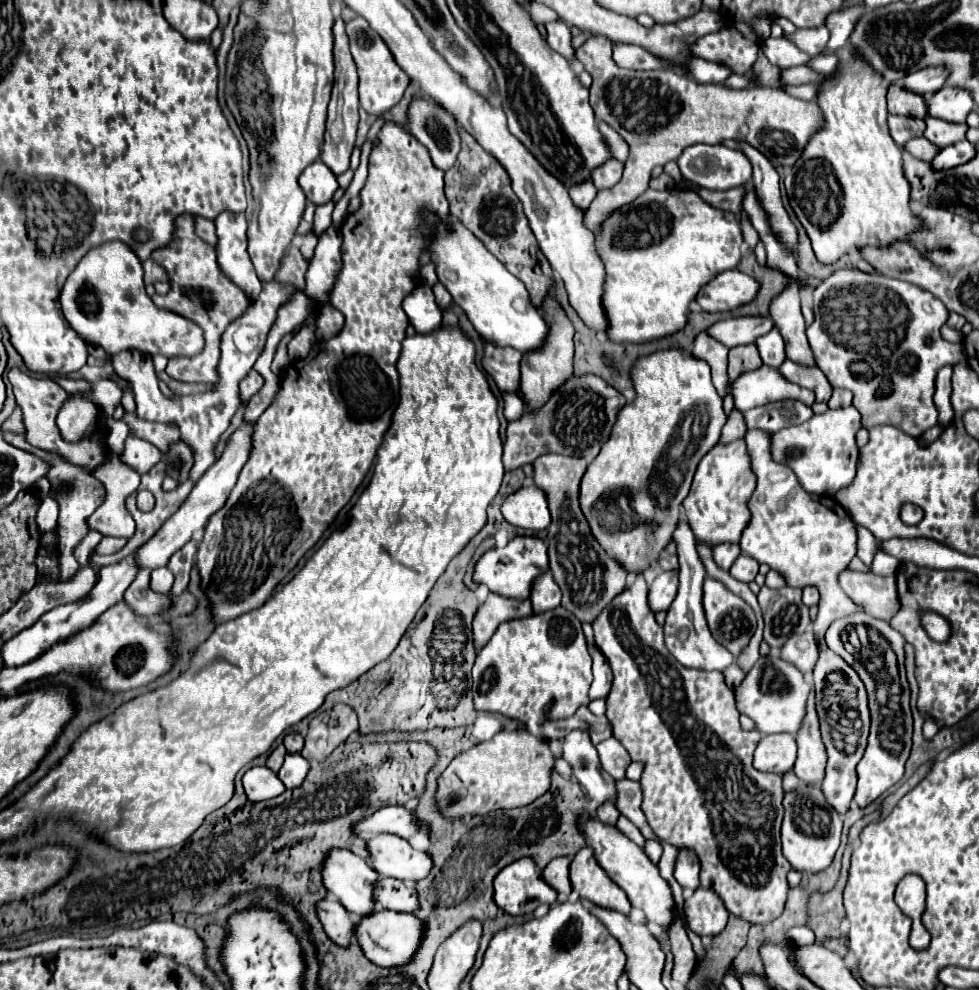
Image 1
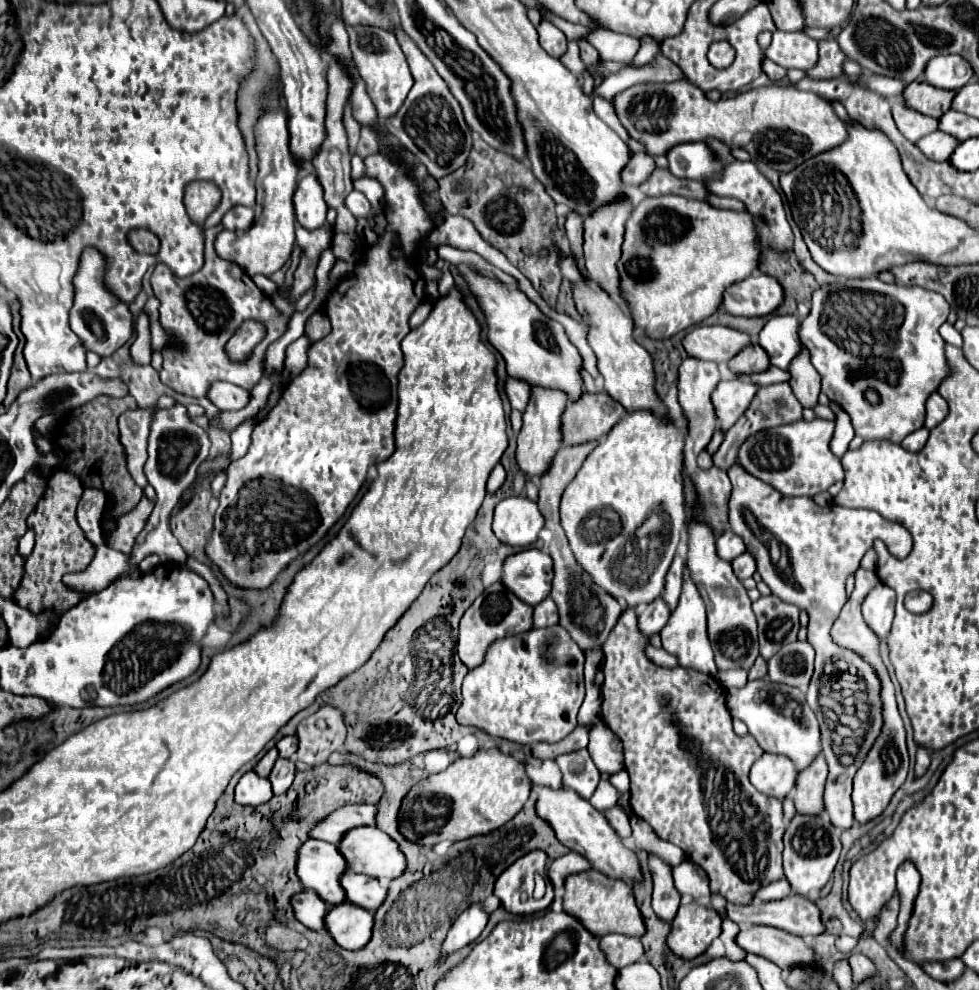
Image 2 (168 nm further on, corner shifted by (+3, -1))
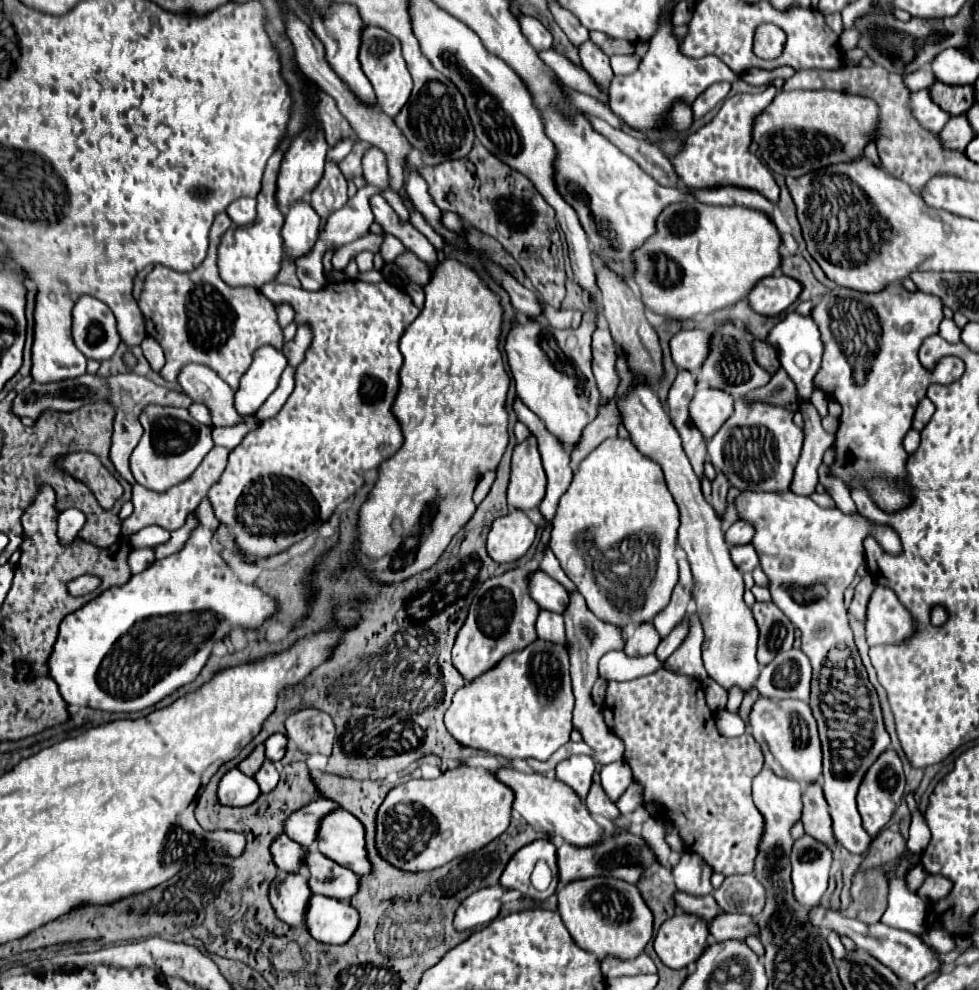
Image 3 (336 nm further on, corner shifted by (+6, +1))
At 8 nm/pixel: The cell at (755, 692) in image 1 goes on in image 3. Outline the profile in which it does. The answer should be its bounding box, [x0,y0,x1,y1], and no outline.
[750,698,822,784]

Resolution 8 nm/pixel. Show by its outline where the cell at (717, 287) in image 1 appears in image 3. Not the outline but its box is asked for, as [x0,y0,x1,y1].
[748,274,802,316]

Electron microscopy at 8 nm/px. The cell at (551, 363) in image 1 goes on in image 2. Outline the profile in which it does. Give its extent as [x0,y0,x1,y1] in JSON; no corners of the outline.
[515,388,567,480]

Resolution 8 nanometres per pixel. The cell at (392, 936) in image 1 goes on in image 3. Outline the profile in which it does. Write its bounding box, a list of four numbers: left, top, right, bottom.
[306,896,360,944]

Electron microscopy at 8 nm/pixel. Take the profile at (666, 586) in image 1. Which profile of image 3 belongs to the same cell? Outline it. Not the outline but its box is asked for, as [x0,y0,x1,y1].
[624,622,660,656]

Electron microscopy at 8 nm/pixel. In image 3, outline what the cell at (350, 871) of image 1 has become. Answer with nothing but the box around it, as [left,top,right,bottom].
[270,834,304,874]

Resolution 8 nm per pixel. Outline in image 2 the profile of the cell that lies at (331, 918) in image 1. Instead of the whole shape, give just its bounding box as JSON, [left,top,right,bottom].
[291,890,327,930]

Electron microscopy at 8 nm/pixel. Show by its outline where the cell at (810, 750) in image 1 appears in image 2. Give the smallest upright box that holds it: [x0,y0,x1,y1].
[795,756,827,816]

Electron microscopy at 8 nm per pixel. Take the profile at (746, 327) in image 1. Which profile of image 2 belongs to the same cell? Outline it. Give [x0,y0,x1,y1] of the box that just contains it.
[683,326,751,380]

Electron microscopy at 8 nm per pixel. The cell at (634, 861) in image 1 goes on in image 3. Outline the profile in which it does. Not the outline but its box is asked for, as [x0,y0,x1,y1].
[496,768,604,846]

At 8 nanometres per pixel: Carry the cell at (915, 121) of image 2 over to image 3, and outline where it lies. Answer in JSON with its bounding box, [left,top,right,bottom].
[910,90,950,132]

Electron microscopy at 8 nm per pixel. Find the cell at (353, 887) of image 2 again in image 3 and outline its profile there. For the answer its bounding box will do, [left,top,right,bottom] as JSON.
[304,850,360,902]

